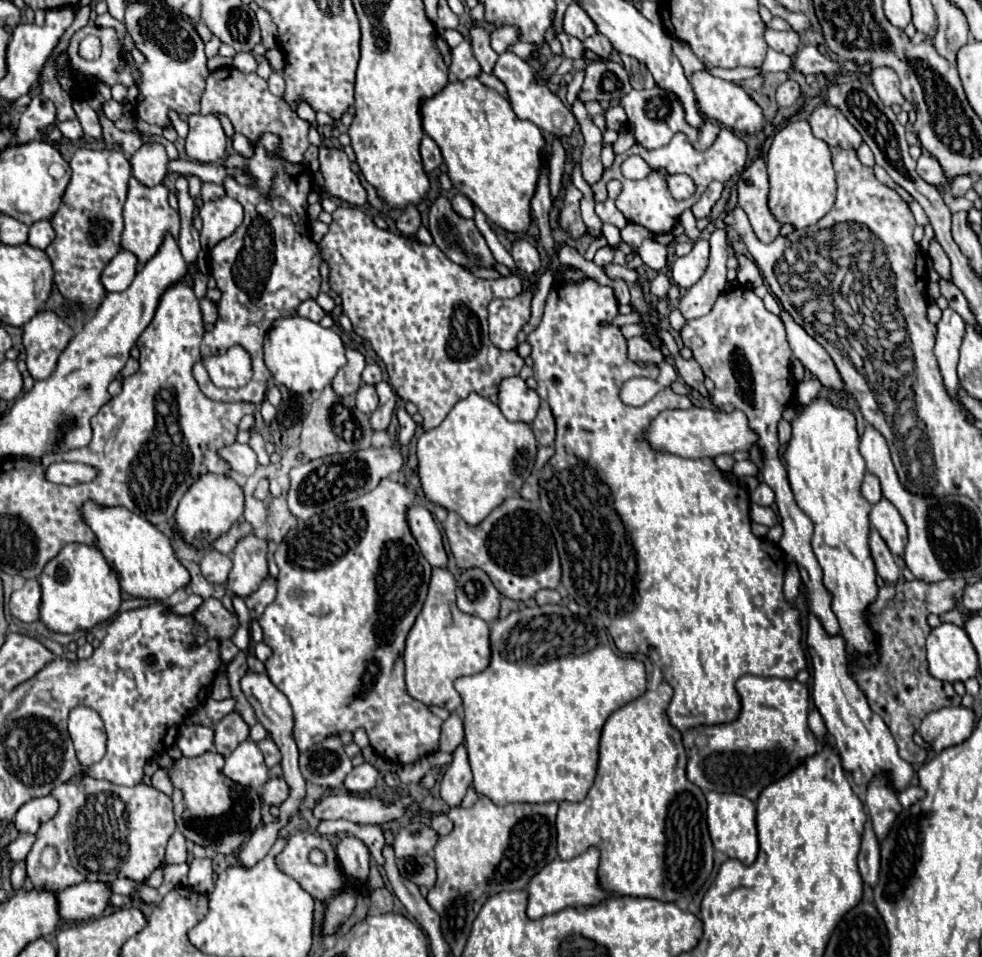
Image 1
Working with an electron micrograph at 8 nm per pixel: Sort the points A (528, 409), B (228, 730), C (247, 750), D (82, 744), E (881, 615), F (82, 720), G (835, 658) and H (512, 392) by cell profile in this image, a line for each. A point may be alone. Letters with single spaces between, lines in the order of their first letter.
A H
B
C
D F
E
G

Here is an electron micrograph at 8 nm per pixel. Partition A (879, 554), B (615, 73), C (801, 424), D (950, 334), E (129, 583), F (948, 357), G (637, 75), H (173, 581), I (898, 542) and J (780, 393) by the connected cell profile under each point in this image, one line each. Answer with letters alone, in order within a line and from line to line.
A
B
C
D F
E H
G
I
J

